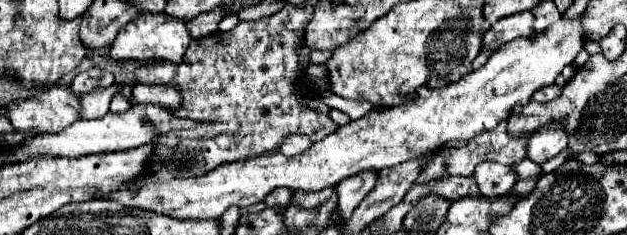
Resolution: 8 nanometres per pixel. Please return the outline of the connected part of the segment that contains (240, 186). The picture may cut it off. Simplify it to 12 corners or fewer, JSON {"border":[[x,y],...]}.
{"border":[[583,17],[497,49],[413,103],[349,121],[307,153],[223,163],[109,199],[221,217],[473,139],[553,85]]}

